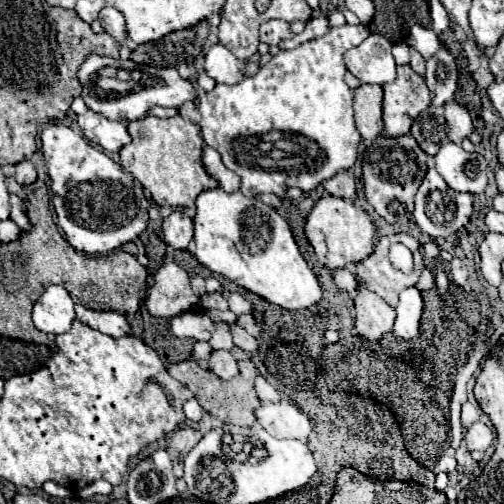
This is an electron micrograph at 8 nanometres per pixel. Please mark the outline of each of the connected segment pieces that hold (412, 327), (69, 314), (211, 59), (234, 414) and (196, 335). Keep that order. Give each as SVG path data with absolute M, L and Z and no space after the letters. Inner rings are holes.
M408 287L400 293L396 313L394 335L400 339L414 339L418 335L422 315L422 297L416 287Z
M50 285L36 301L32 311L34 325L52 335L68 333L74 323L74 301L62 285Z
M212 45L206 53L204 71L216 83L236 85L244 79L244 61L234 57L224 45Z
M192 359L188 361L182 361L182 363L176 363L176 365L170 365L168 367L168 373L182 381L184 385L188 385L194 395L196 395L196 401L214 417L218 417L220 421L224 423L232 423L232 425L240 425L240 427L252 427L252 423L256 421L254 417L254 409L260 405L256 393L254 393L254 379L258 375L254 363L250 359L244 359L244 361L238 361L238 367L240 367L240 373L230 379L230 381L220 381L218 377L214 377L210 371L204 371L200 369L198 363L194 363Z
M182 313L172 319L170 333L176 337L192 337L196 341L210 341L214 333L214 323L204 313Z

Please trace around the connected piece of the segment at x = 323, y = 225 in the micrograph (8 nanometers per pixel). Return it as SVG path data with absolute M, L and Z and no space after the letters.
M324 193L314 203L310 215L306 217L304 231L306 231L306 239L314 247L318 261L324 263L328 269L342 269L348 263L358 263L358 261L366 259L368 255L372 255L372 249L374 249L372 241L376 235L376 227L370 221L370 217L366 215L366 211L356 207L348 199L332 197L328 193Z

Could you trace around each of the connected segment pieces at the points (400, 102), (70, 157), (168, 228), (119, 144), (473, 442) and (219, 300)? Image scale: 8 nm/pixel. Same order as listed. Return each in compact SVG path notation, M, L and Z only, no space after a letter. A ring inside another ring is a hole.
M410 65L398 67L398 77L384 87L382 119L386 137L406 135L414 117L430 105L430 91L424 77L416 75Z
M62 123L42 129L42 149L50 171L50 199L56 209L56 225L78 253L110 253L134 241L146 229L148 201L142 185L104 151L88 145L82 135Z
M174 211L164 219L162 233L164 233L166 245L170 245L174 249L186 249L194 235L192 219L188 215L184 215L182 211Z
M88 111L78 117L78 127L82 129L84 137L104 151L120 151L126 143L130 143L130 135L126 131L126 123L110 121L94 111Z
M474 423L466 433L464 433L464 441L468 445L468 451L486 451L492 445L492 431L484 425L484 423Z
M206 293L202 295L202 305L206 309L228 309L228 303L226 303L226 297L222 293Z

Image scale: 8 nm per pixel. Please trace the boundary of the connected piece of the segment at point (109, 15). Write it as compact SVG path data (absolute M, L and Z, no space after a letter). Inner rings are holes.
M104 7L102 11L100 11L100 23L102 23L102 29L106 31L106 33L110 33L116 41L120 41L120 43L126 43L126 21L124 21L124 15L118 11L118 9L114 9L114 7Z

